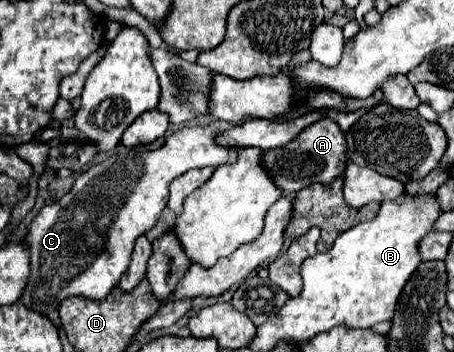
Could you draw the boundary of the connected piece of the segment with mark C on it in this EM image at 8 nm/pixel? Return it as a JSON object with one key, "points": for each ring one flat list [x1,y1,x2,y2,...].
{"points":[[211,121,197,127,183,127,169,135,167,143,155,151,121,149,103,163,89,167,77,177,69,193,57,203,45,205,31,221,23,237,29,249,31,273,19,301,41,315,59,309,59,303,67,297,103,301,125,275,135,239,153,229,161,211,167,207,169,183,195,167,235,163,239,147,233,143,219,145,215,135,243,123]]}

